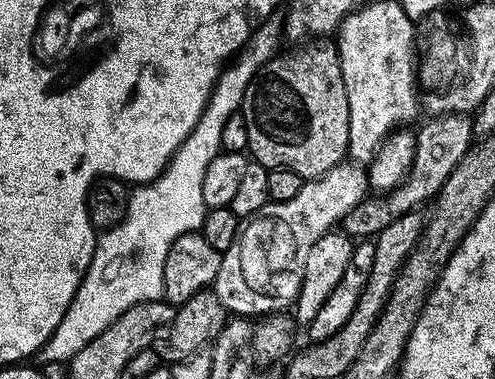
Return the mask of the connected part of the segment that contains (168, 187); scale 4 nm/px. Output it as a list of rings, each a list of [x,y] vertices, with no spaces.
[[[279,18],[262,21],[252,31],[246,44],[235,53],[233,59],[219,75],[219,80],[211,91],[211,97],[197,126],[193,126],[189,138],[185,138],[185,142],[177,149],[175,157],[169,161],[166,170],[151,183],[138,185],[128,195],[127,214],[124,219],[115,227],[106,229],[96,239],[95,253],[65,318],[61,318],[55,333],[42,346],[41,356],[45,359],[70,362],[82,348],[89,346],[89,342],[93,342],[93,338],[97,338],[97,334],[101,334],[101,330],[105,330],[113,321],[121,318],[121,314],[125,314],[129,306],[162,297],[165,254],[169,254],[169,246],[173,246],[173,242],[177,242],[181,234],[200,231],[203,219],[208,214],[209,207],[205,202],[205,194],[201,194],[201,189],[205,182],[205,170],[209,170],[209,162],[213,162],[213,158],[217,158],[223,151],[221,134],[225,131],[225,122],[229,122],[229,118],[233,118],[233,114],[242,109],[245,90],[249,90],[249,82],[253,82],[257,73],[271,61],[272,56],[280,51],[279,40],[281,41],[282,36],[283,20]]]

